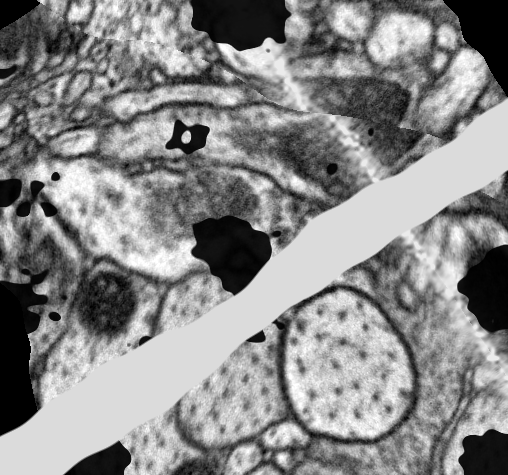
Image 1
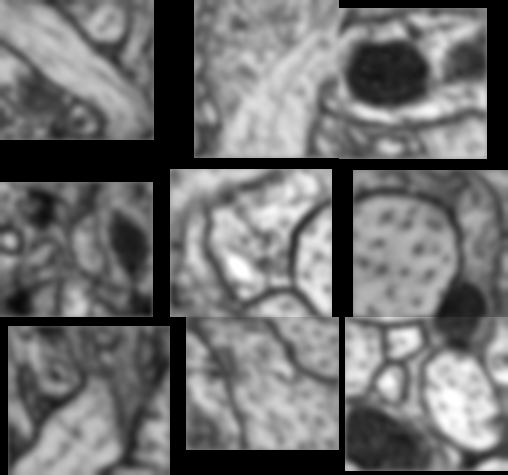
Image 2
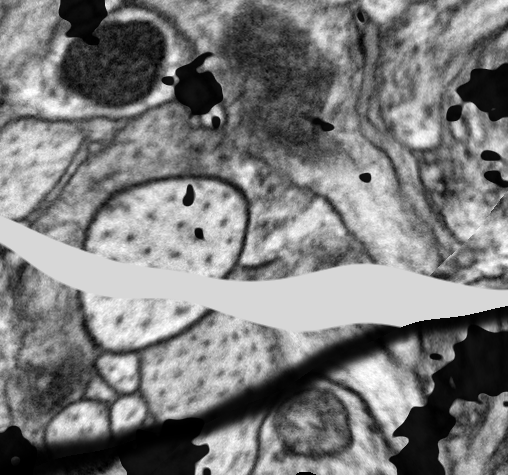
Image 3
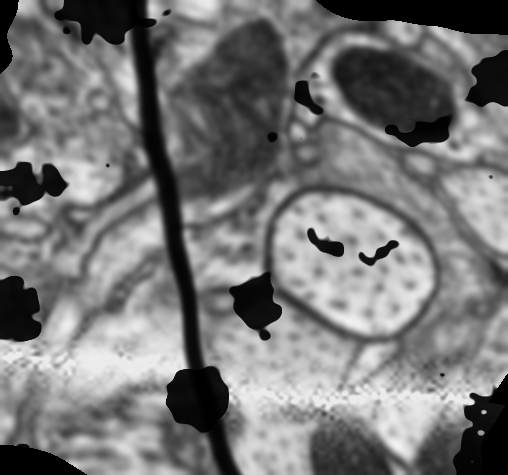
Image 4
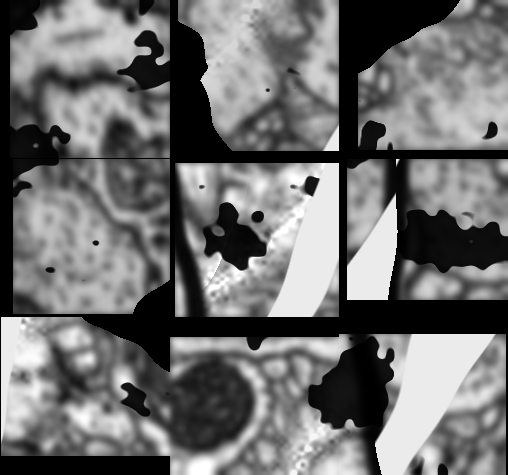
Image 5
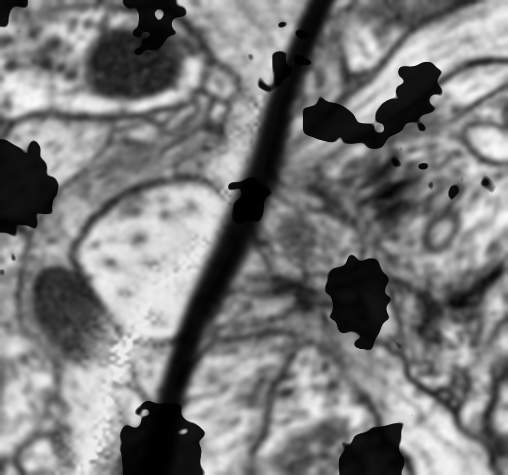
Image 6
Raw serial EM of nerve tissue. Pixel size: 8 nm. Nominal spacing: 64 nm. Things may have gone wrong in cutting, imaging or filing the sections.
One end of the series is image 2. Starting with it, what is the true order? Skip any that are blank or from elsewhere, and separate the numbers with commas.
2, 6, 5, 3, 4, 1

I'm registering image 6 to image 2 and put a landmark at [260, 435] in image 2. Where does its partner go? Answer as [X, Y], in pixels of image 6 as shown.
[225, 460]

